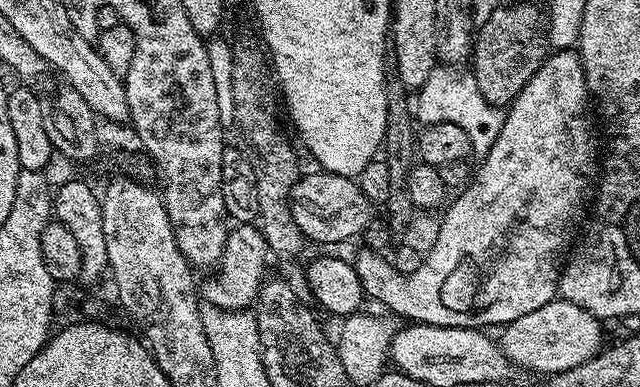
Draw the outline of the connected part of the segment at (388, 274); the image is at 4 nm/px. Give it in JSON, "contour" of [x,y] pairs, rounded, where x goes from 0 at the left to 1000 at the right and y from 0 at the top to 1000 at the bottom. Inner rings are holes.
{"contour":[[[863,132],[791,282],[783,346],[777,346],[764,398],[753,406],[750,424],[755,426],[700,532],[686,579],[670,677],[634,713],[623,705],[597,651],[563,646],[552,664],[569,767],[580,773],[581,765],[589,783],[605,793],[600,798],[606,809],[636,832],[753,853],[766,850],[766,837],[791,842],[869,773],[877,700],[873,659],[888,649],[892,597],[939,444],[939,372],[936,382],[930,364],[923,269],[927,279],[903,132]]]}

